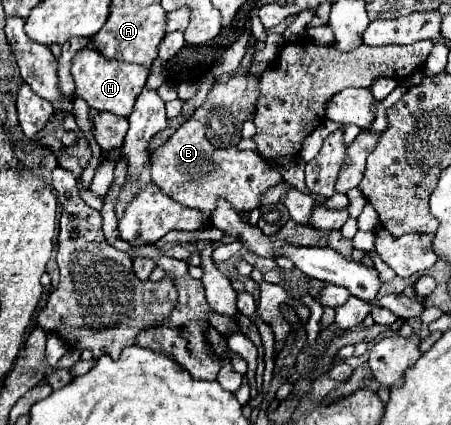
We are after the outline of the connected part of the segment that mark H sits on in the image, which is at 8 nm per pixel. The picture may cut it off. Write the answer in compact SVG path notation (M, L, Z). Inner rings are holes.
M78 50L72 62L72 78L76 84L74 94L82 98L96 112L112 112L118 116L130 116L132 106L146 84L150 70L142 64L128 64L118 60L106 60L98 50Z

